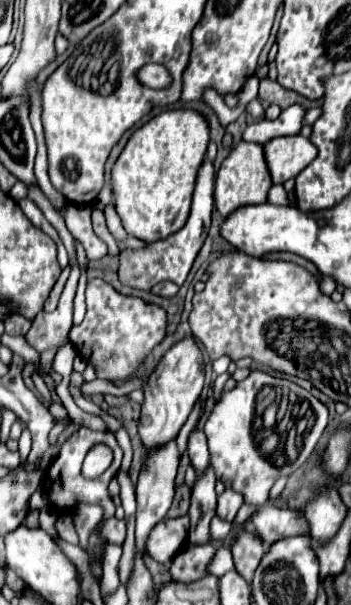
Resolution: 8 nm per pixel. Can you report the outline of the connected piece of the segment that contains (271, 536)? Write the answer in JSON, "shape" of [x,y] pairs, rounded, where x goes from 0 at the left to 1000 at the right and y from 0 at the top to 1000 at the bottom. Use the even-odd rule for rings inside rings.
{"shape":[[[755,831],[721,855],[715,855],[726,874],[749,881],[749,891],[761,898],[783,898],[806,888],[829,884],[869,884],[880,881],[880,864],[869,861],[863,848],[829,845],[829,841],[789,841],[772,831]]]}

